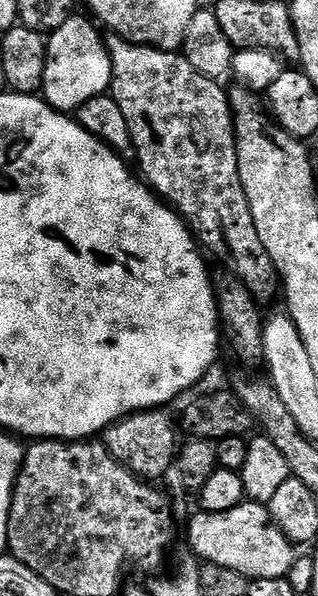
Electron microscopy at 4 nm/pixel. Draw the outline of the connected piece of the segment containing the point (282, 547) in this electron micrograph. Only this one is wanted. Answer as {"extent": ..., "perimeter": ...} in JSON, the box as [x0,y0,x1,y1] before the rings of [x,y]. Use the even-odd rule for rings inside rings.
{"extent":[190,499,296,579],"perimeter":[[[247,499],[240,507],[232,507],[232,511],[195,513],[190,521],[190,545],[194,548],[195,558],[240,571],[240,575],[251,579],[289,577],[296,560],[296,546],[276,525],[265,504]]]}

